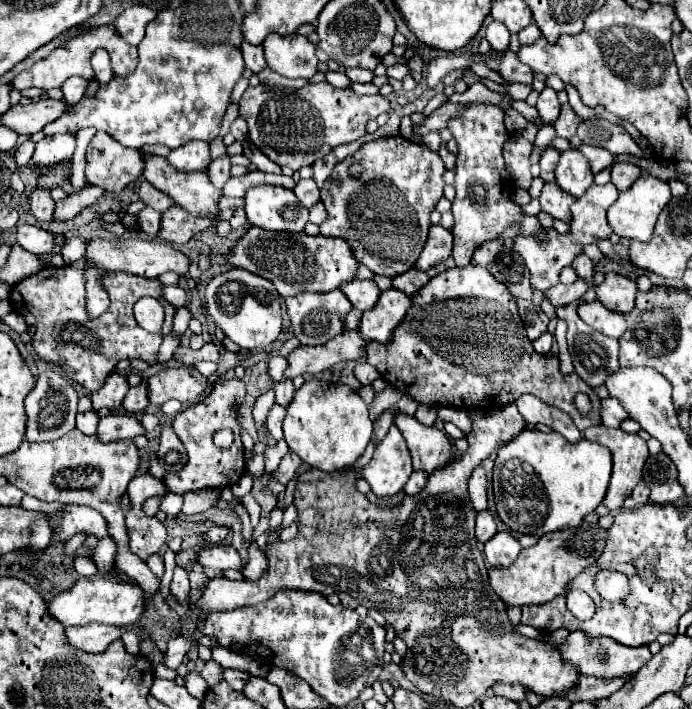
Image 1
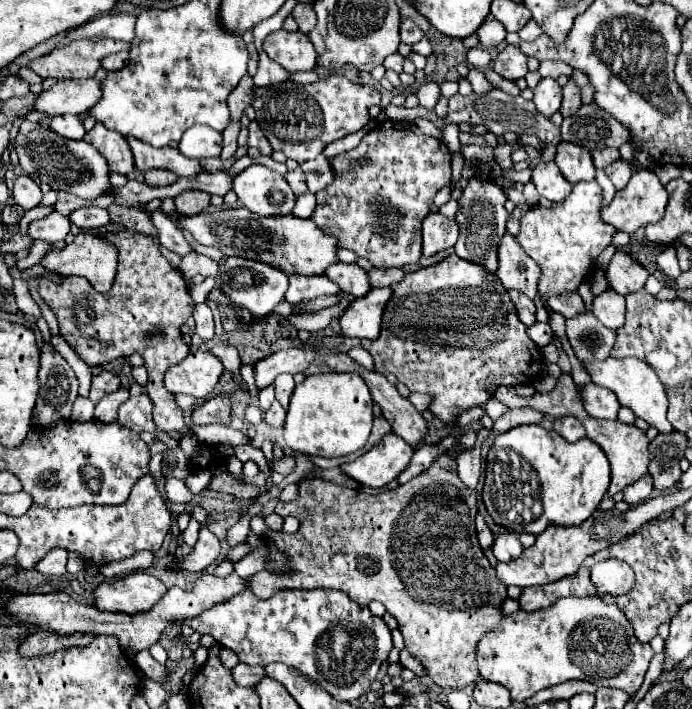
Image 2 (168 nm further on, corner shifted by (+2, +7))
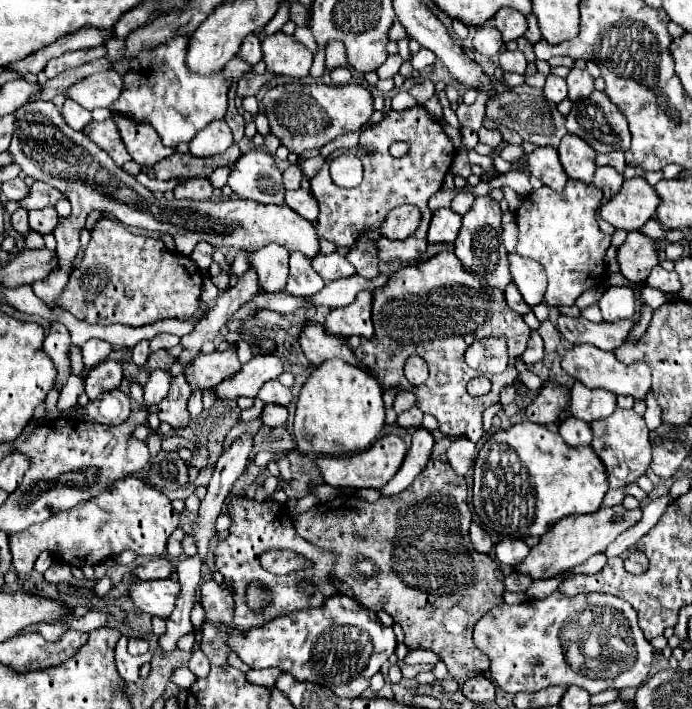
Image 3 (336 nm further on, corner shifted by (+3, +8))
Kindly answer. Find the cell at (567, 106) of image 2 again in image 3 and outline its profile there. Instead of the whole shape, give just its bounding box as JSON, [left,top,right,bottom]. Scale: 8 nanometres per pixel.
[567,68,595,102]

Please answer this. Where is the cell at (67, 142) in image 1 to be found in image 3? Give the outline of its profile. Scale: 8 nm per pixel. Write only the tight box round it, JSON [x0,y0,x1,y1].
[61,100,91,130]

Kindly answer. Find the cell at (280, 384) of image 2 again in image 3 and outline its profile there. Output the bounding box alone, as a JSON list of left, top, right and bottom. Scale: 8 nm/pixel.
[257,380,293,406]

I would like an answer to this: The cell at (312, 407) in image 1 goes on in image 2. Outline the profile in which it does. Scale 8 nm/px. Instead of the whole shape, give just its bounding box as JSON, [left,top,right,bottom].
[284,373,372,457]

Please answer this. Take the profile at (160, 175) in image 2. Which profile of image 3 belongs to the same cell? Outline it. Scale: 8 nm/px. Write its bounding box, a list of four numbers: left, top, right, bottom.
[153,144,239,180]

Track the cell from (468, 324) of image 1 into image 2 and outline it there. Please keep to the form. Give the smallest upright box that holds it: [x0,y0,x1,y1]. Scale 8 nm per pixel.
[370,253,542,427]

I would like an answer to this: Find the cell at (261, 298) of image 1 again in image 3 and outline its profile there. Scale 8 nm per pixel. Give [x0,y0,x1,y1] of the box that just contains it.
[249,246,289,292]

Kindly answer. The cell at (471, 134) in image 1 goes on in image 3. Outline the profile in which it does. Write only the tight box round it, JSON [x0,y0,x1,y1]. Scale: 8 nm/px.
[455,196,511,290]

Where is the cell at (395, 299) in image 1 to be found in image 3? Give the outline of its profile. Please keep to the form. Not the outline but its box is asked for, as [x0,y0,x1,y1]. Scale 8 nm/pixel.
[325,290,373,338]

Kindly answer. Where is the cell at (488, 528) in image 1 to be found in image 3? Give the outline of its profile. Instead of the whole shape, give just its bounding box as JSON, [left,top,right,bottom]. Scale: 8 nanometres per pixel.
[471,522,493,554]

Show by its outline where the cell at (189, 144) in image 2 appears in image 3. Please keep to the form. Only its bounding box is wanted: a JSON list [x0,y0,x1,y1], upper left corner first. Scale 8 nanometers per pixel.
[189,122,231,158]

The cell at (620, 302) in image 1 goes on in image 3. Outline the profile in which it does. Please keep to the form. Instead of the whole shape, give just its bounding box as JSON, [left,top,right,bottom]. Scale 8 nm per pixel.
[617,232,659,284]

